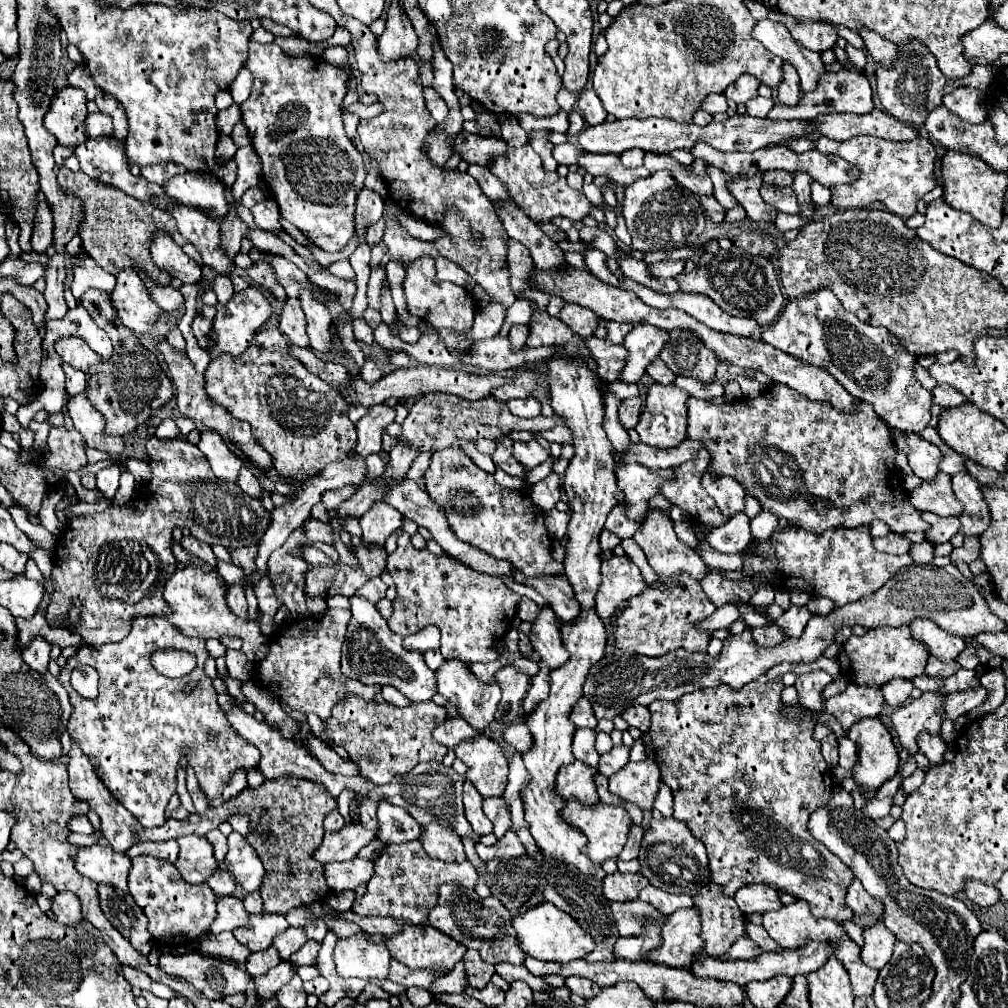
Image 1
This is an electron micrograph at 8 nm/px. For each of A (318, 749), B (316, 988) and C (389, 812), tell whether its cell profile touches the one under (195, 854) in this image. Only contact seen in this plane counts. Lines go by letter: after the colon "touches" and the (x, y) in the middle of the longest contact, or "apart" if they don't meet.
A: apart
B: apart
C: apart

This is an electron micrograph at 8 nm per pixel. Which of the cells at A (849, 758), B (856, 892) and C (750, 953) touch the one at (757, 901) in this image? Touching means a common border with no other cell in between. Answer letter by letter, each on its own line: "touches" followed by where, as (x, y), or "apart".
A: apart
B: apart
C: apart

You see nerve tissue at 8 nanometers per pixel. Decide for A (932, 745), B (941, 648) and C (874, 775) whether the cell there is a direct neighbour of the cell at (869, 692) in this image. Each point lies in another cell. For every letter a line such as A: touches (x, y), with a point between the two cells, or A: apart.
A: apart
B: apart
C: touches (861, 720)

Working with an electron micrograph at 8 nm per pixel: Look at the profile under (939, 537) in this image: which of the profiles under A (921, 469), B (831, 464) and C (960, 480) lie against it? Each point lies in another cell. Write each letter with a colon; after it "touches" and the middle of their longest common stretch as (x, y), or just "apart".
A: apart
B: touches (925, 521)
C: touches (960, 523)

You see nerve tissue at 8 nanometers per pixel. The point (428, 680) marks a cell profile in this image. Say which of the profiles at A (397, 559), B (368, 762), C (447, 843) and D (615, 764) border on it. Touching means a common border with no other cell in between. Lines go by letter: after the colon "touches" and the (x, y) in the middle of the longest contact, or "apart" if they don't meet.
A: touches (393, 630)
B: touches (421, 701)
C: apart
D: apart

